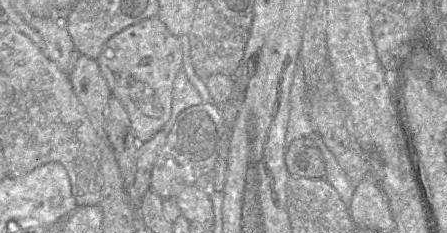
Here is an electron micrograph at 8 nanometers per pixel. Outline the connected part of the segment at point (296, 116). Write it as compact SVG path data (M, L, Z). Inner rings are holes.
M298 61L290 91L290 114L285 136L285 150L295 139L312 135L314 132L306 110L303 109L304 90L304 69Z

